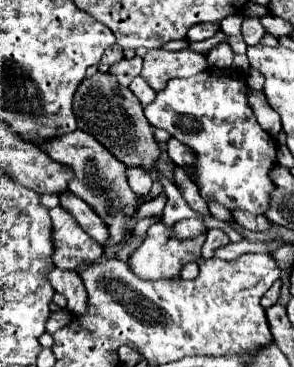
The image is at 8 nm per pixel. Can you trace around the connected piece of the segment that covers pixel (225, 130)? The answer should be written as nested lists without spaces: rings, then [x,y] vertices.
[[[208,68],[206,72],[198,74],[196,78],[172,78],[156,94],[156,100],[144,108],[144,114],[148,122],[156,128],[168,130],[174,138],[178,138],[182,144],[192,148],[194,152],[194,172],[200,188],[200,196],[206,204],[218,202],[226,210],[244,210],[254,216],[266,214],[270,208],[272,192],[276,190],[276,184],[270,180],[270,170],[276,166],[276,140],[258,126],[246,96],[244,96],[246,80],[244,74],[240,74],[236,68]]]

